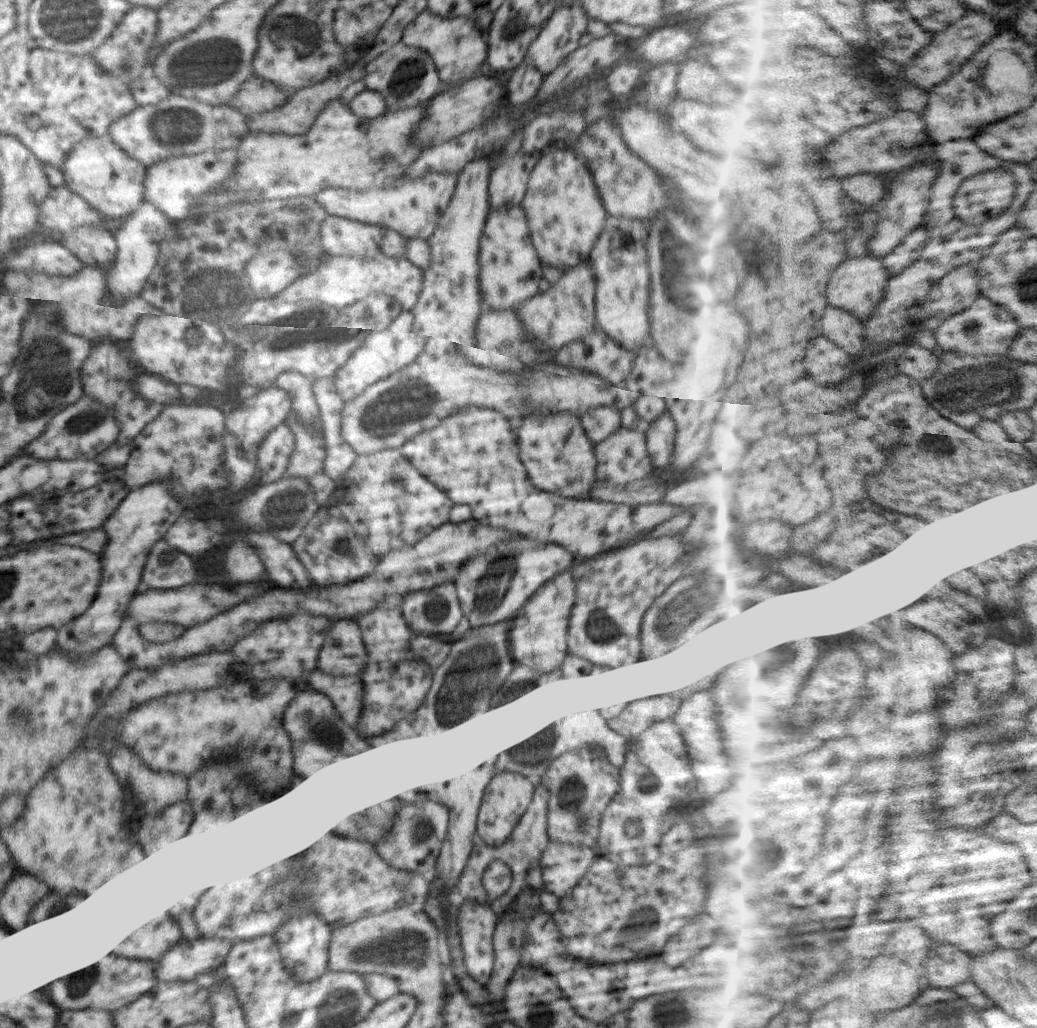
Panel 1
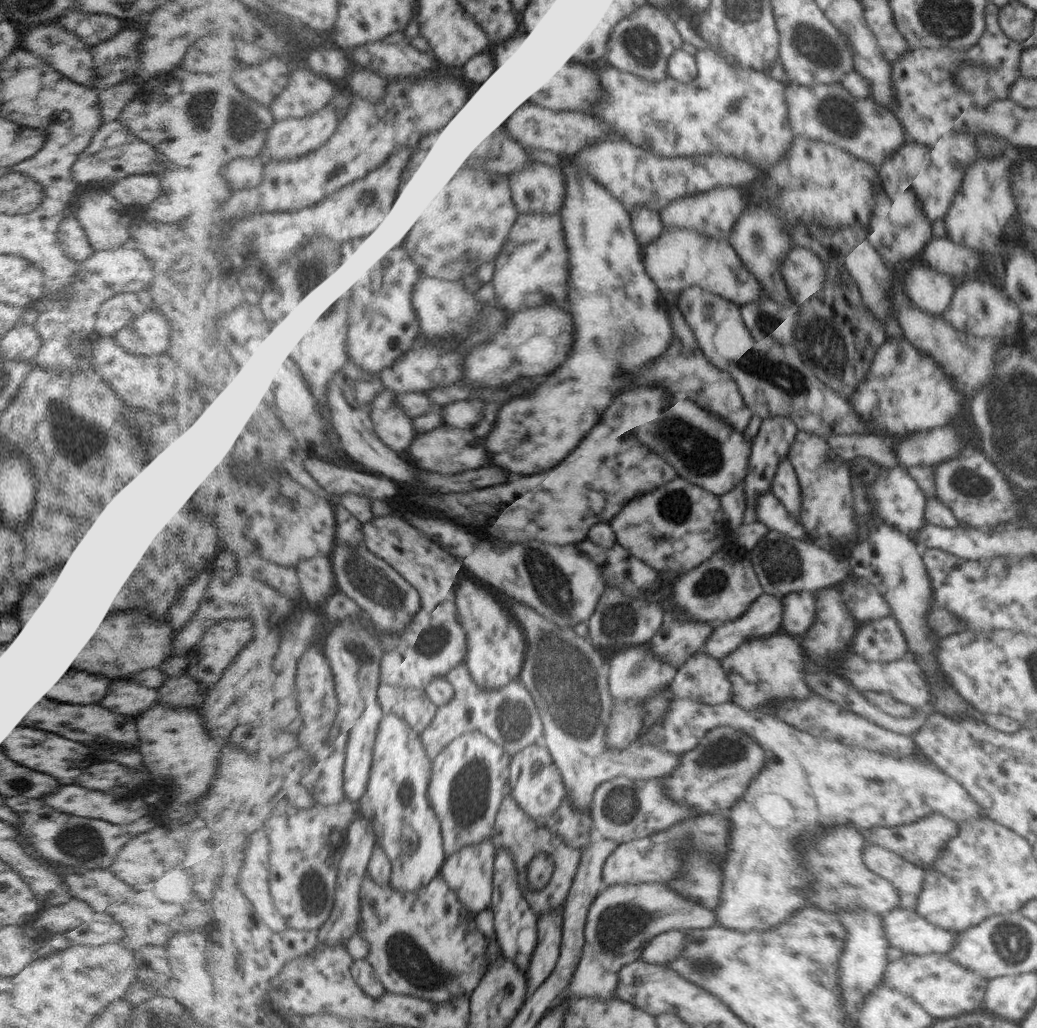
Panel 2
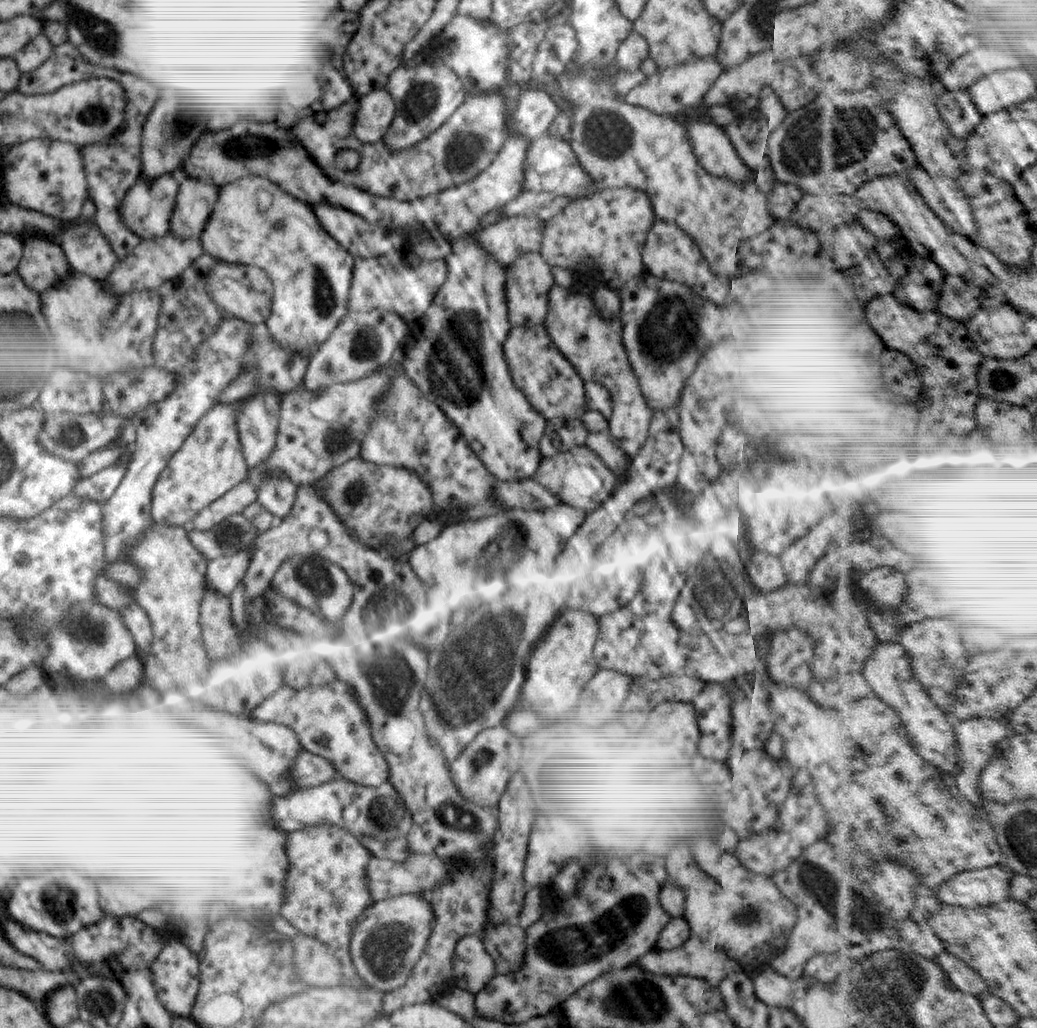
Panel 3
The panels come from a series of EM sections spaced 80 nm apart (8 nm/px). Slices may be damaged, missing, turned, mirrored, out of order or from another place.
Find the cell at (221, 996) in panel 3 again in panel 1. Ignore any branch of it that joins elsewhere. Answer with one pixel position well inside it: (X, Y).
(296, 1026)

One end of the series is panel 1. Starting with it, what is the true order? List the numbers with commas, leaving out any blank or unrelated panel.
1, 2, 3

